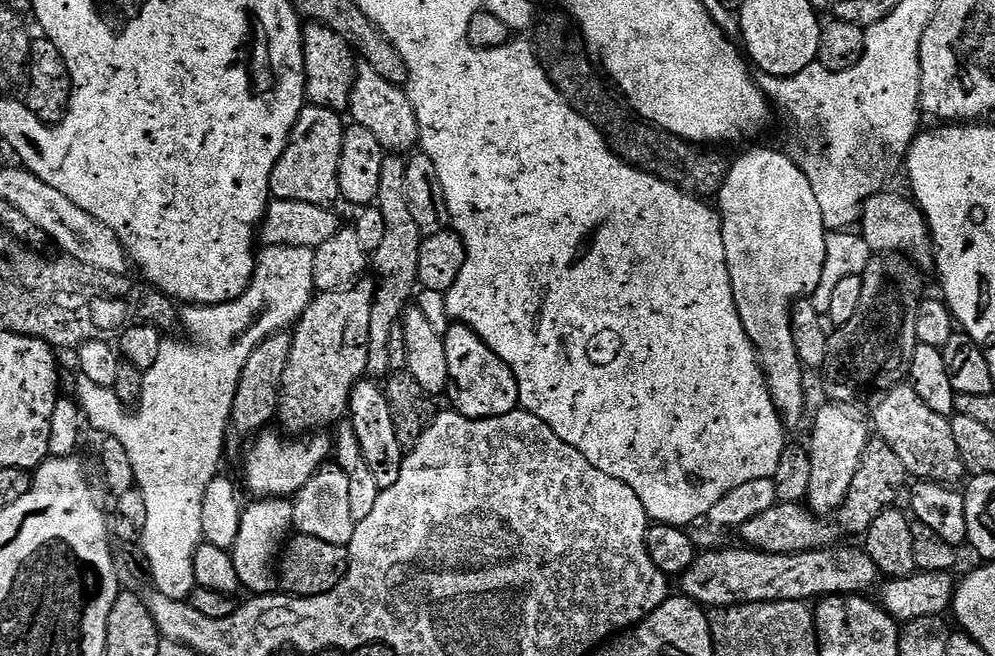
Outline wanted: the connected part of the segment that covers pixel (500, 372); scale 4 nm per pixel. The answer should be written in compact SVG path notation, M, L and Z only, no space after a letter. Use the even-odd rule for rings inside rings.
M453 323L451 327L449 332L443 333L446 363L450 366L446 396L452 399L451 407L471 420L489 420L492 416L505 416L517 411L520 391L510 366L506 366L506 362L465 324Z

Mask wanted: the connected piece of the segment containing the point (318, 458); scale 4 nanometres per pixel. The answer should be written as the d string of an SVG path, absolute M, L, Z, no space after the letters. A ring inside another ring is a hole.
M265 430L251 441L252 449L244 460L244 480L256 498L292 498L306 482L329 463L334 444L324 434L308 434L303 438L285 438L279 431Z

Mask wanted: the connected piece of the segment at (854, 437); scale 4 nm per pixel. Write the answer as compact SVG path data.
M824 402L816 412L816 421L812 424L812 441L807 441L806 447L810 453L810 490L806 501L807 507L820 518L828 518L839 513L848 496L850 486L854 482L854 474L858 474L858 466L868 448L870 439L870 424L863 420L840 402Z

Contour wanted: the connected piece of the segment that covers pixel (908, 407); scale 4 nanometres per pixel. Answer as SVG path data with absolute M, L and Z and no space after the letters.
M907 382L891 388L879 399L880 401L876 404L876 424L874 420L875 435L884 440L886 446L890 446L894 450L894 454L898 454L898 458L902 458L902 466L906 466L909 477L915 478L917 481L933 480L949 486L959 485L961 483L959 480L963 481L966 473L962 454L958 454L958 445L954 442L951 419L942 414L934 414L934 410L930 410L930 406L926 406L926 402L922 402L922 398L918 398L918 394Z

